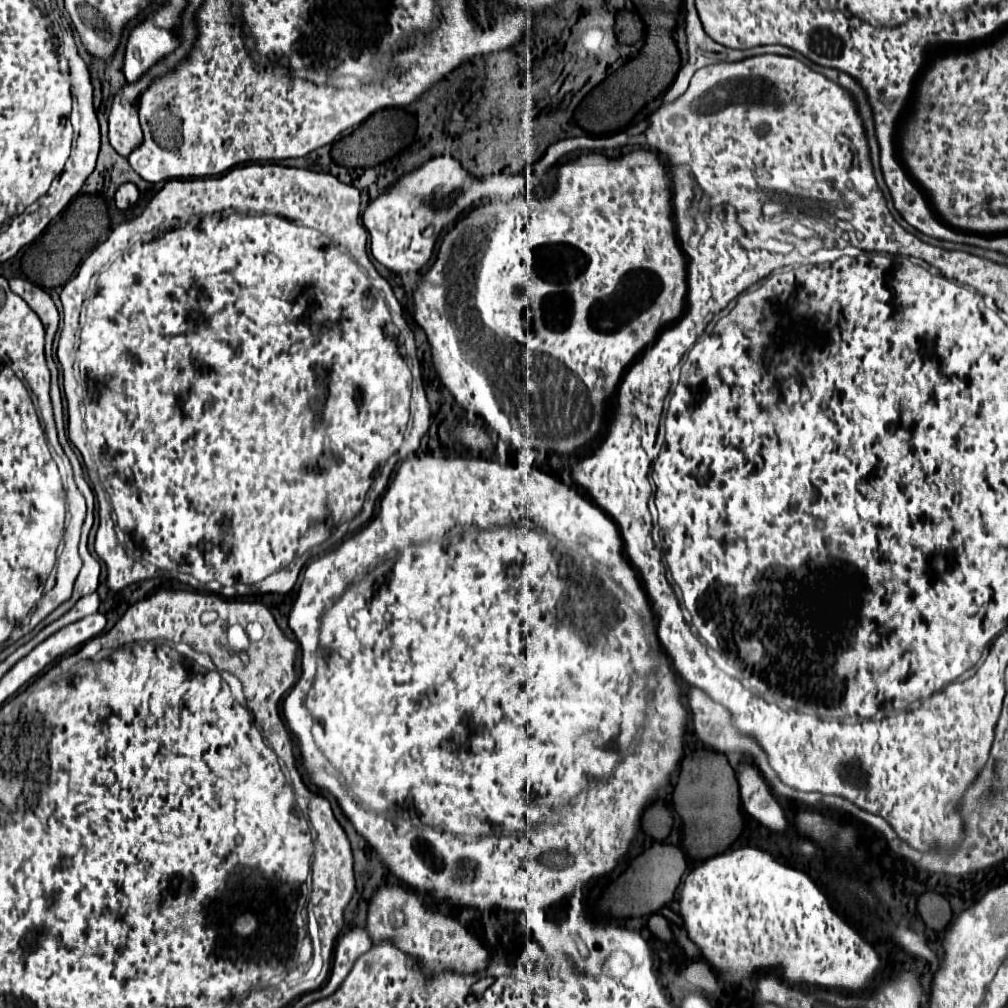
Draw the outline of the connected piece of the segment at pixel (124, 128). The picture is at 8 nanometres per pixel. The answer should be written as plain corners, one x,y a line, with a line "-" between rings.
146,72
142,78
138,78
138,82
132,84
126,82
114,96
108,118
110,124
108,138
112,148
124,158
142,142
142,130
138,124
138,100
152,80
154,74

